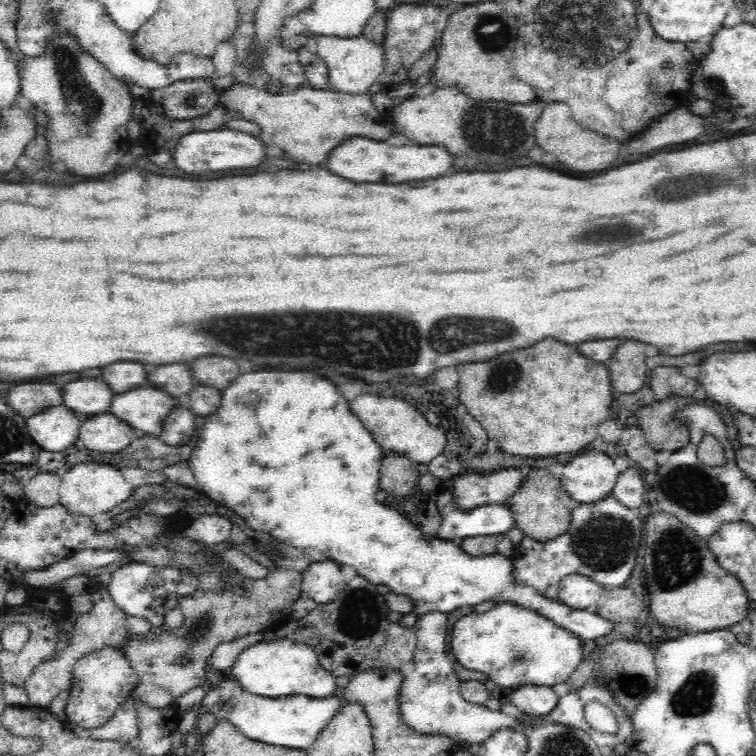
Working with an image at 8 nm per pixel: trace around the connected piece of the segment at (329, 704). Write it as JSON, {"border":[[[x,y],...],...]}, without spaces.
{"border":[[[235,680],[222,682],[216,690],[206,692],[201,712],[215,714],[217,722],[226,721],[246,738],[268,743],[272,746],[286,746],[294,750],[308,750],[328,726],[333,714],[346,702],[341,693],[327,698],[310,698],[300,695],[283,698],[264,698],[242,689]]]}

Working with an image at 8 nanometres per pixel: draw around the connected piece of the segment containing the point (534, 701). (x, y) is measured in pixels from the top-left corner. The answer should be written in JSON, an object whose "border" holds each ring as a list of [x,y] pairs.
{"border":[[[533,685],[519,687],[512,693],[511,699],[511,704],[524,714],[540,718],[551,713],[559,701],[552,688]]]}

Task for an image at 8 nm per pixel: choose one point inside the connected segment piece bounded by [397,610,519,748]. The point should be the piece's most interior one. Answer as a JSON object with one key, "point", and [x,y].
{"point":[429,702]}

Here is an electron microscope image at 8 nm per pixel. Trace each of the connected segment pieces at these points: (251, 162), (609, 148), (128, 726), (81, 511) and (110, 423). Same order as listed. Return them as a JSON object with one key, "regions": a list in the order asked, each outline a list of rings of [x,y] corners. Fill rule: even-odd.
{"regions":[[[[228,128],[209,131],[192,131],[180,138],[173,148],[171,158],[176,166],[184,172],[198,172],[198,170],[230,170],[230,168],[252,168],[264,160],[262,142],[255,136]]],[[[564,102],[548,104],[544,106],[544,112],[540,114],[540,120],[536,122],[536,140],[538,146],[544,152],[550,152],[556,156],[556,160],[568,168],[574,168],[578,172],[592,172],[592,170],[606,170],[612,166],[612,162],[618,158],[620,144],[612,138],[604,138],[596,132],[588,132],[582,126],[578,126],[572,116],[570,108]]],[[[129,697],[120,707],[118,707],[113,718],[101,728],[85,730],[76,725],[71,726],[71,729],[75,736],[94,740],[110,740],[124,743],[129,740],[134,740],[138,732],[135,701]]],[[[76,464],[63,474],[59,486],[59,504],[78,515],[103,518],[118,511],[121,502],[130,498],[132,489],[133,486],[122,476],[122,471],[113,465]]],[[[108,412],[91,415],[79,428],[79,438],[92,452],[116,454],[134,440],[134,429]]]]}

